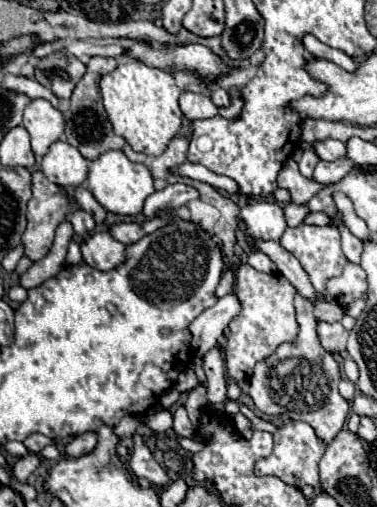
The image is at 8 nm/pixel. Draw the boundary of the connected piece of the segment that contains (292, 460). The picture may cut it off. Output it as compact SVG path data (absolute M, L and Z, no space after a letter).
M287 421L279 427L279 431L273 435L275 437L275 447L273 453L265 459L261 459L255 465L255 473L257 475L275 475L281 481L293 485L293 487L303 487L303 485L311 485L317 491L319 487L319 459L325 453L325 443L323 439L319 439L315 435L315 431L311 429L311 425L303 423L303 421Z

